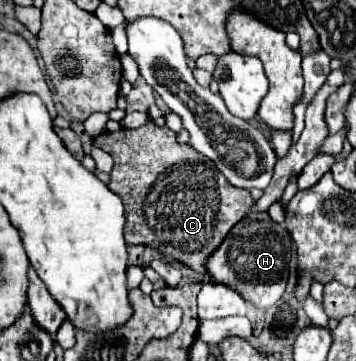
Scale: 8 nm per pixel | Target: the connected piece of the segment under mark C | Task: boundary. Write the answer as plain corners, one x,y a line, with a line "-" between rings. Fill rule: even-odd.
144,125
138,129
120,129
116,133
104,131
96,137
96,145
102,147
114,159
114,169
110,173
108,187
118,193
126,207
126,229
124,237
128,245
148,245
158,249
162,255
168,255
194,271
206,275
204,263
208,255
220,247
228,231
254,207
254,199
246,189
236,189
226,183
224,175
216,169
216,165
204,155
196,153
190,145
182,145
176,141
176,133
168,127

